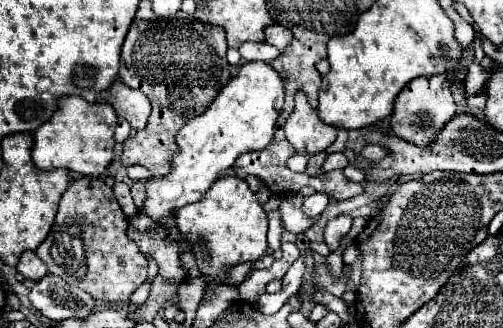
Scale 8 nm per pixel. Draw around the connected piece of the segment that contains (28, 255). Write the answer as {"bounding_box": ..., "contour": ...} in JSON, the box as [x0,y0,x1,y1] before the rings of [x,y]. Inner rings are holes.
{"bounding_box":[16,251,48,281],"contour":[[[24,251],[20,255],[20,261],[16,265],[16,269],[26,277],[26,279],[32,279],[32,281],[38,281],[40,277],[44,277],[48,273],[46,265],[38,259],[38,255],[34,251]]]}

